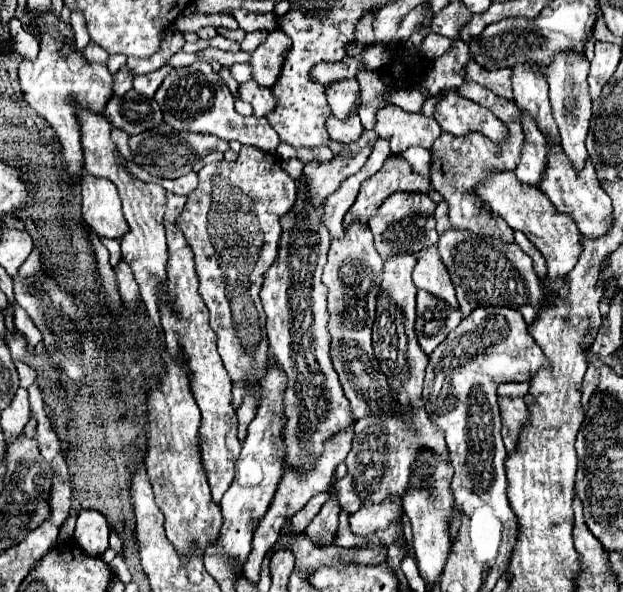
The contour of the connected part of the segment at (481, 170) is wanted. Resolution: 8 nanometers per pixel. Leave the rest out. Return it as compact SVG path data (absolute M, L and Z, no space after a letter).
M464 82L460 88L456 88L456 92L460 96L492 110L496 114L496 118L500 118L506 124L508 136L500 144L496 144L478 132L466 134L462 138L442 132L442 136L432 144L432 150L430 150L432 152L432 168L430 168L432 186L448 202L450 222L454 228L470 230L474 234L490 234L502 242L514 242L512 228L506 224L506 220L502 216L494 214L490 210L490 206L486 206L478 196L474 196L474 184L496 170L514 170L518 166L518 158L520 158L520 150L522 150L522 142L524 142L524 134L522 134L522 126L520 126L520 118L518 118L520 110L512 100L498 98L492 90L486 90L484 86L474 86L474 82Z

